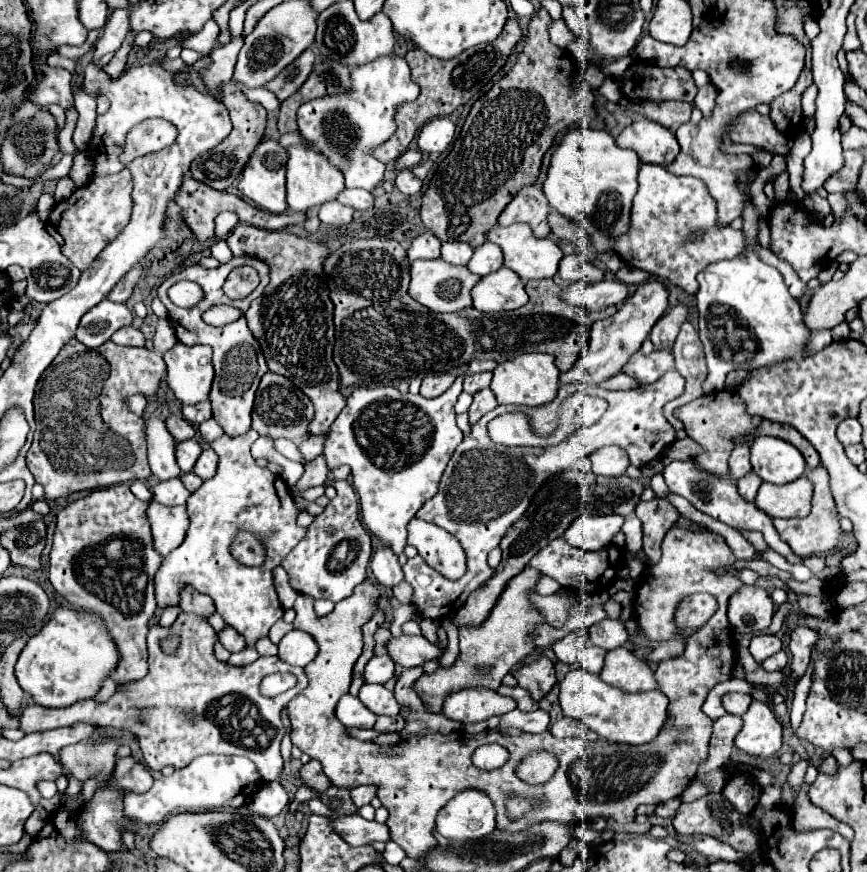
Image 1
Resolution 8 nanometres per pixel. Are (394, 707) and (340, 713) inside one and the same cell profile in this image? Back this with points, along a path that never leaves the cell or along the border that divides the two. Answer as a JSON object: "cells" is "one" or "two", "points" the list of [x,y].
{"cells":"two","points":[[358,697],[362,701],[362,704],[364,704],[364,706],[366,706],[368,710],[371,710],[377,716]]}

